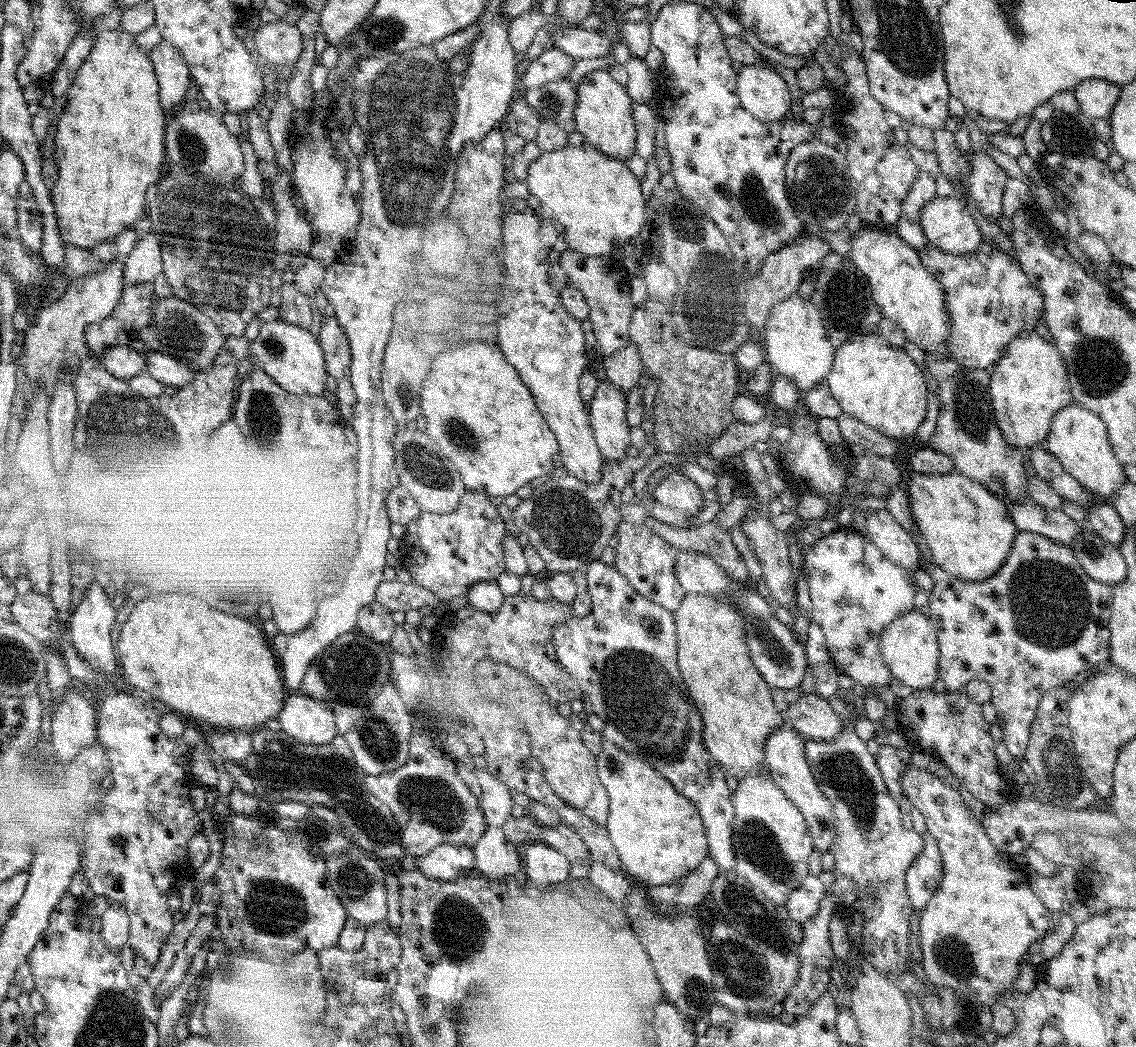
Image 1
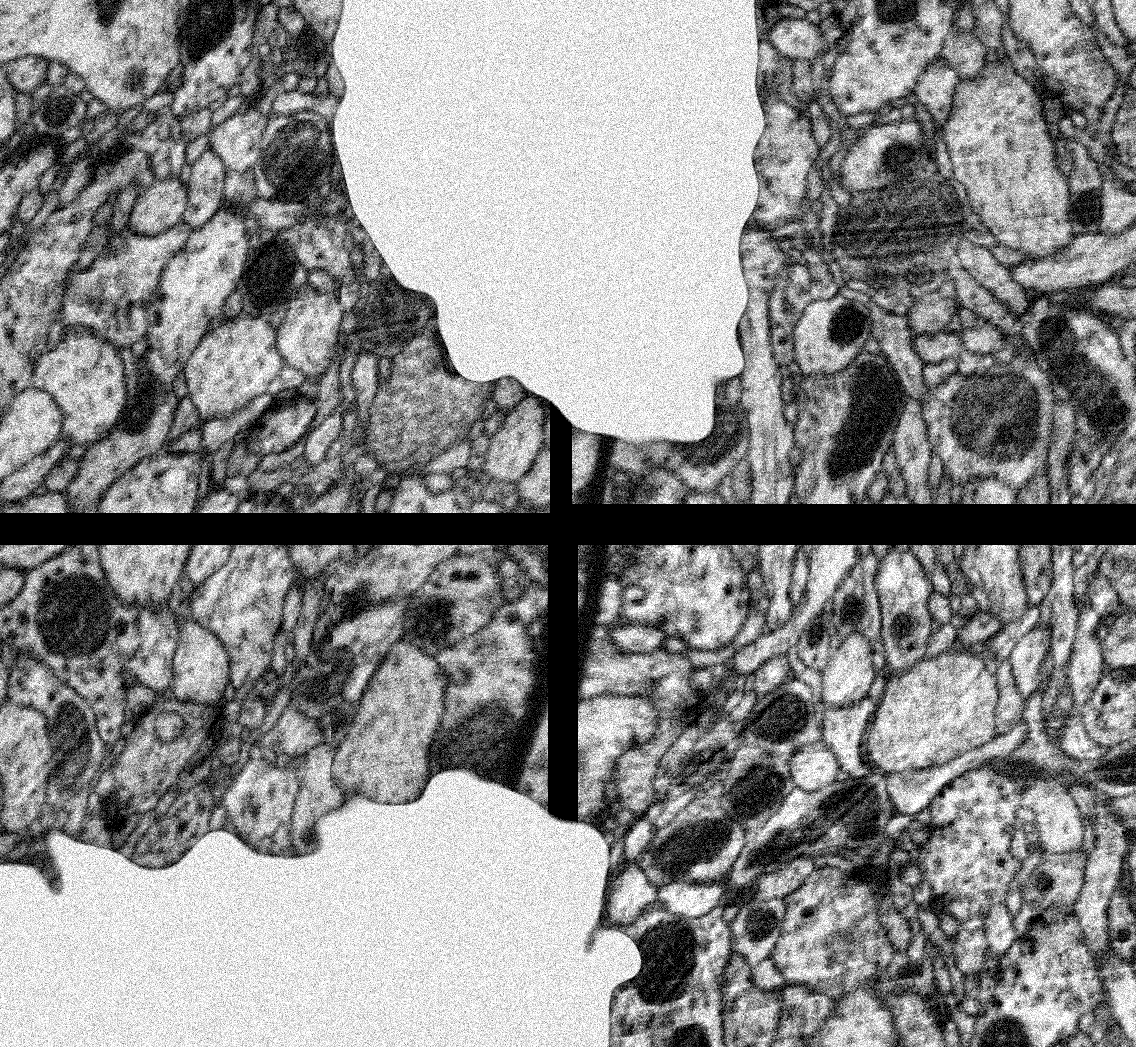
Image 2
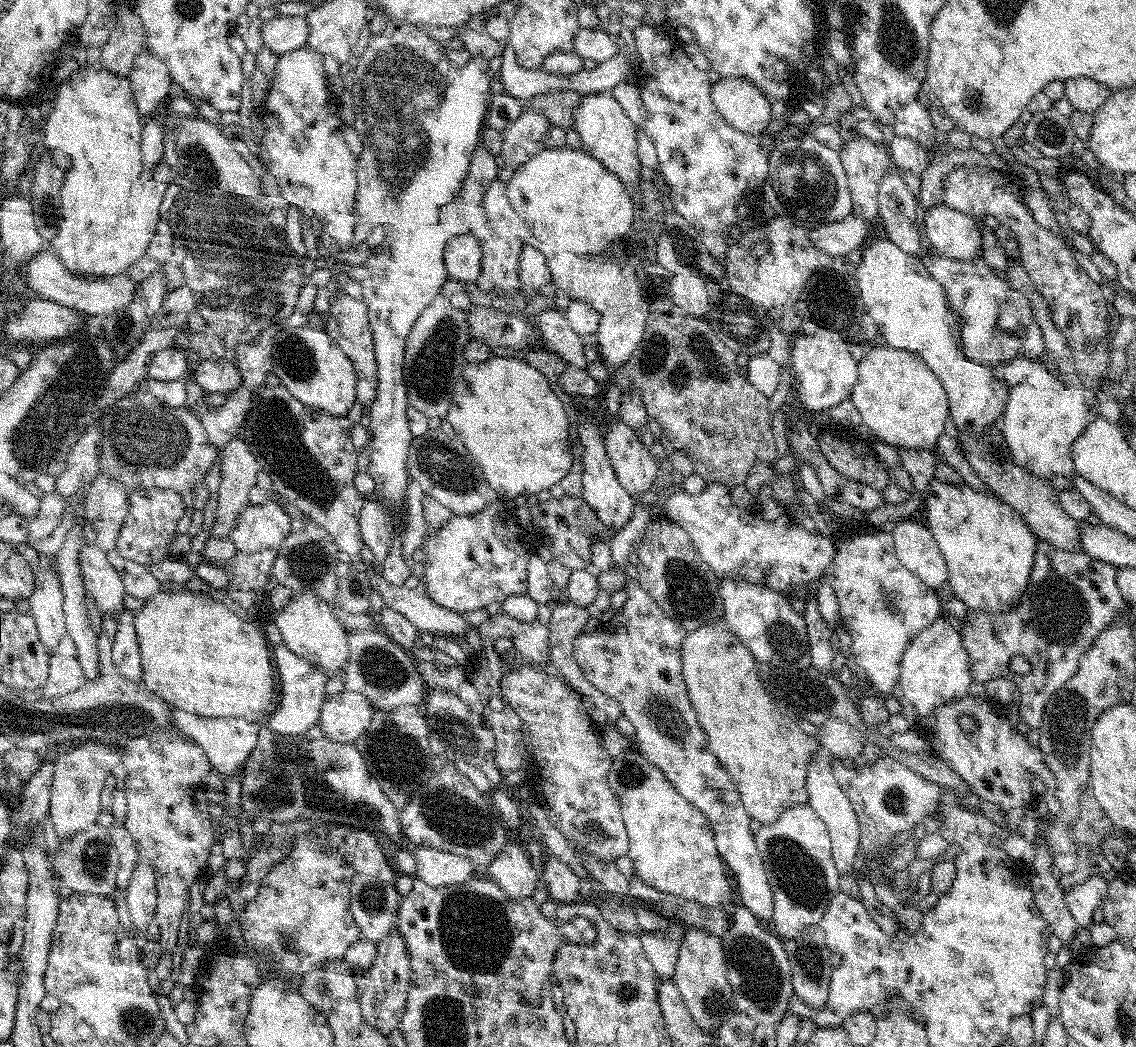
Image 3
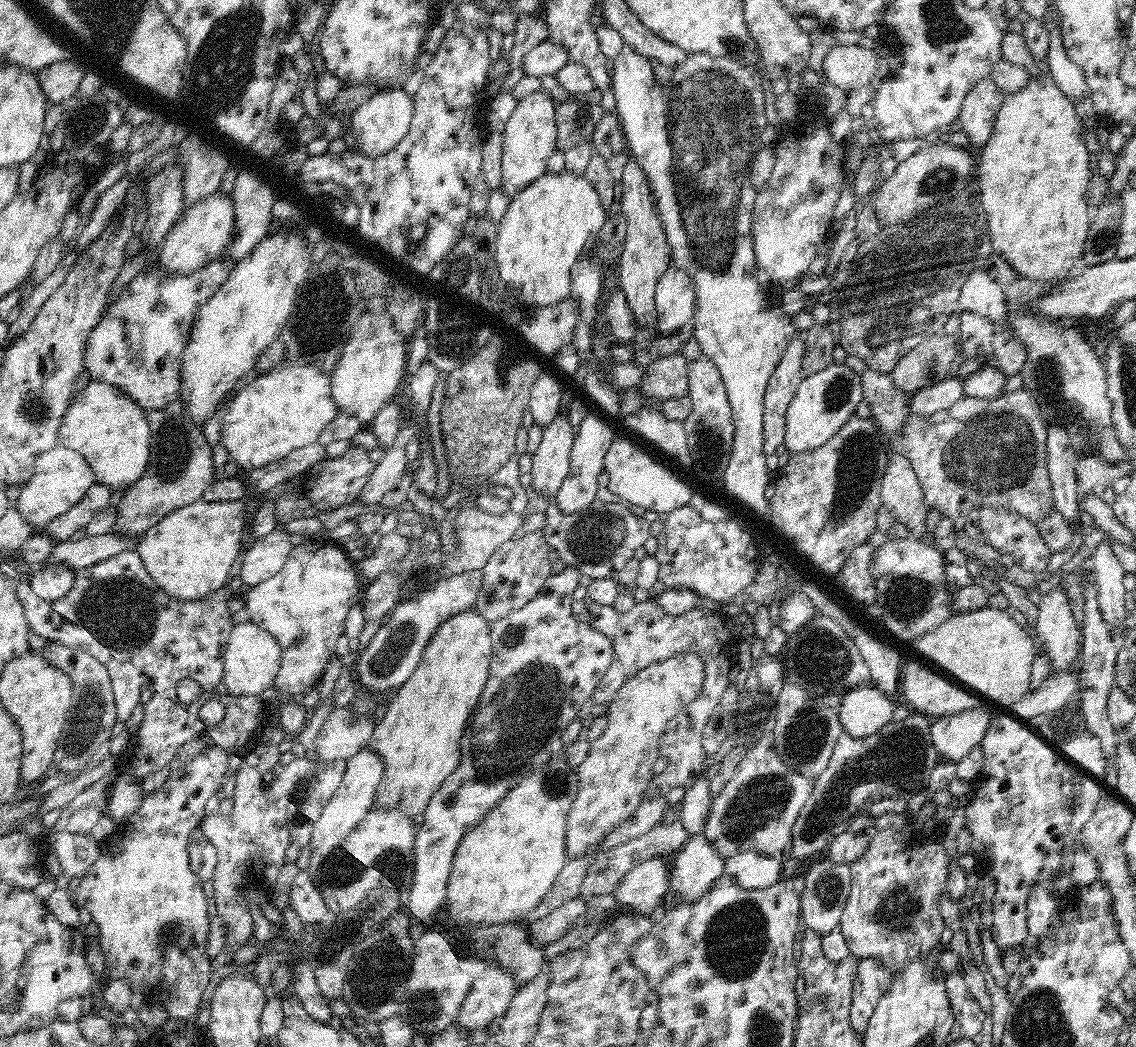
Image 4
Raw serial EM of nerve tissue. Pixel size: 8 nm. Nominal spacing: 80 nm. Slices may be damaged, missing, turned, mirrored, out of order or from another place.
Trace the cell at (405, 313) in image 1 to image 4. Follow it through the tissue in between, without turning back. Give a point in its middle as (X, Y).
(708, 432)

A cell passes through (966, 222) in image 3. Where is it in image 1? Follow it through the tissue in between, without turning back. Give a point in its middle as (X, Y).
(947, 223)

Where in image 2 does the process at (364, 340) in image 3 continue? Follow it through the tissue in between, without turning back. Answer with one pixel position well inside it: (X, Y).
(791, 293)

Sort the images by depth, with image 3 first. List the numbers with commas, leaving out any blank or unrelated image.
3, 2, 4, 1

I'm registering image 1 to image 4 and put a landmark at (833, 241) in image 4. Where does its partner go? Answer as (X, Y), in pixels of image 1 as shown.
(288, 207)

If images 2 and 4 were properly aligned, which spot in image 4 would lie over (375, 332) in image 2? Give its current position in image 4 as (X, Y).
(437, 339)

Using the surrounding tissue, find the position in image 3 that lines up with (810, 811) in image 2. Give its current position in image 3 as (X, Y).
(335, 771)

